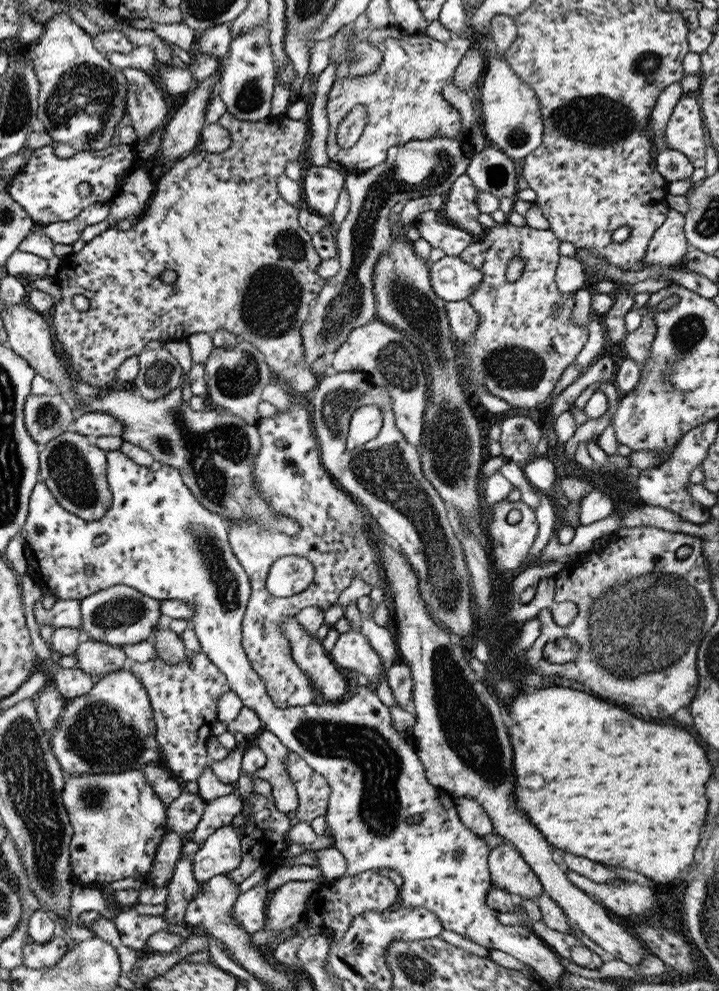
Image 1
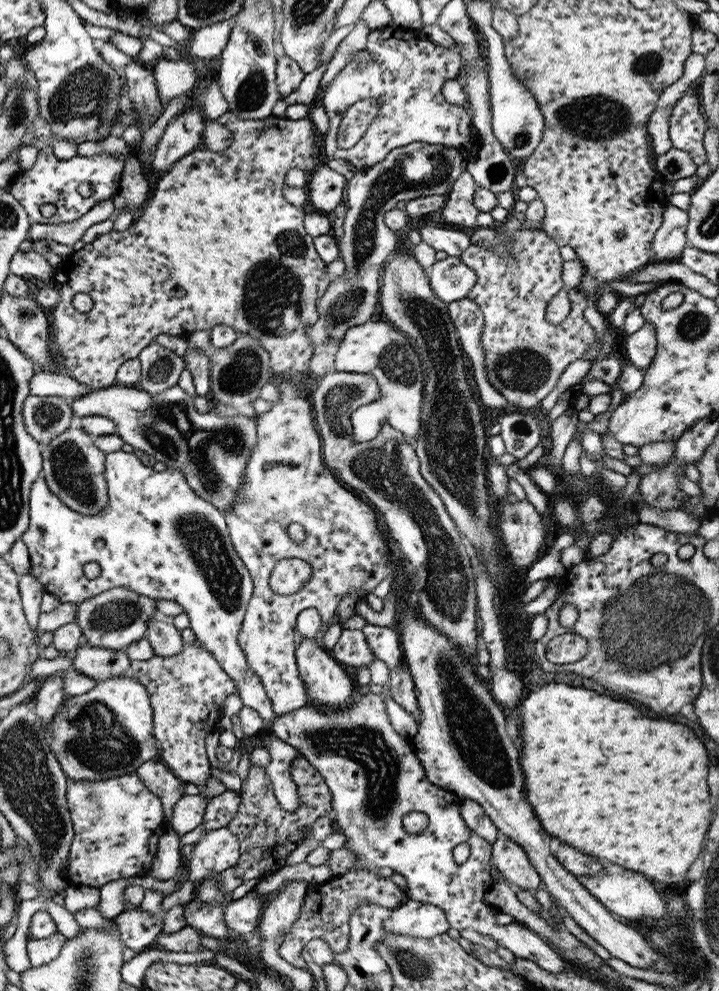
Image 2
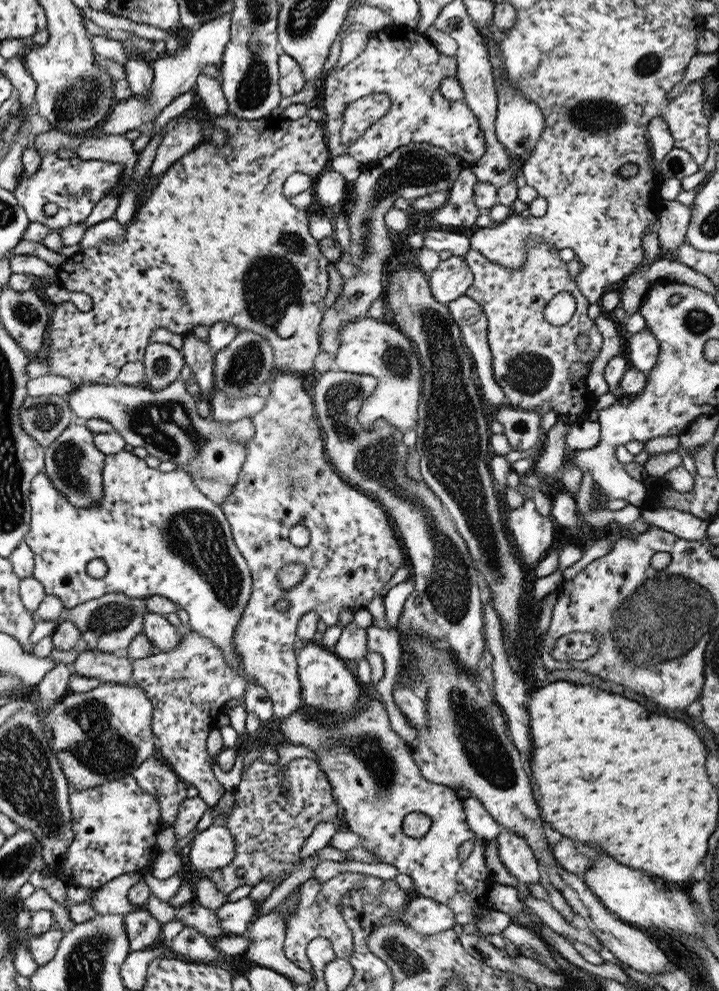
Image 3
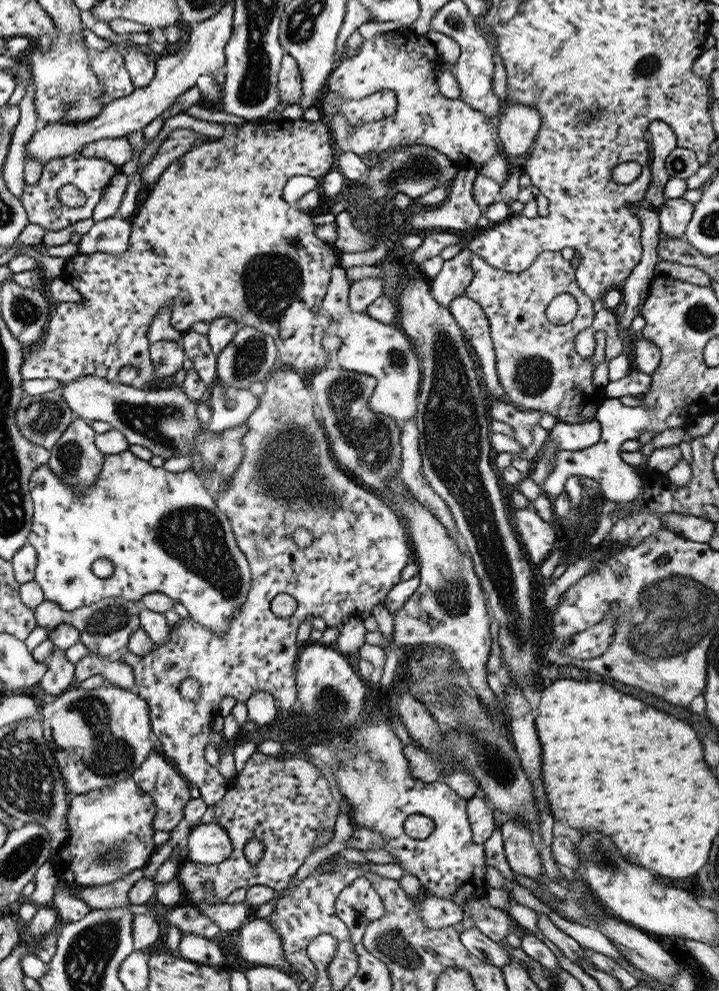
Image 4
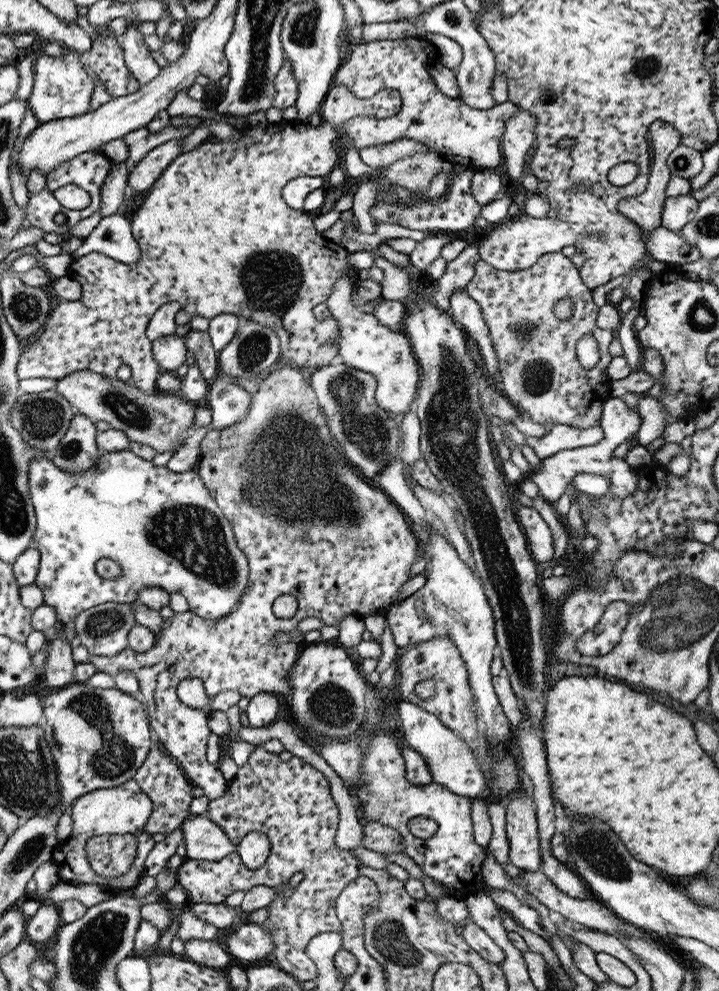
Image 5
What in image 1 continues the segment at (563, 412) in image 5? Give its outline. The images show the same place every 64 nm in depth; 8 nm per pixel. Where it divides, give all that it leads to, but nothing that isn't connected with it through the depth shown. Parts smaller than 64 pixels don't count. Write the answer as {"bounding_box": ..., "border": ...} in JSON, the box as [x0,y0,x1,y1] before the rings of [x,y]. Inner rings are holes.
{"bounding_box":[457,224,587,408],"border":[[[505,224],[486,229],[482,238],[471,240],[458,256],[482,274],[477,288],[466,298],[478,314],[478,325],[470,338],[458,342],[457,360],[461,378],[467,377],[467,382],[472,384],[482,384],[485,390],[491,391],[513,408],[533,408],[545,404],[545,398],[552,392],[561,373],[575,361],[587,340],[587,329],[570,319],[574,293],[560,293],[556,288],[554,278],[560,256],[557,250],[559,243],[549,229]],[[512,256],[522,260],[523,270],[517,280],[509,282],[506,266]]]}

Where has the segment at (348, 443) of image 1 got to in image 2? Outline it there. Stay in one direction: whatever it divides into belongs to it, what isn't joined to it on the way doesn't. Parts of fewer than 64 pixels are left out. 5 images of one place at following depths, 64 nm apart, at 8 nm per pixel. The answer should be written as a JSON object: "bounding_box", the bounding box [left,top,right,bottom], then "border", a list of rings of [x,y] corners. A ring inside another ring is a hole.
{"bounding_box":[334,319,424,443],"border":[[[379,319],[349,327],[344,332],[334,355],[334,367],[337,372],[371,375],[377,383],[378,398],[362,404],[349,416],[351,423],[349,430],[353,443],[373,439],[385,421],[395,430],[402,432],[406,439],[415,438],[419,428],[424,375],[420,358],[411,340],[403,332]]]}

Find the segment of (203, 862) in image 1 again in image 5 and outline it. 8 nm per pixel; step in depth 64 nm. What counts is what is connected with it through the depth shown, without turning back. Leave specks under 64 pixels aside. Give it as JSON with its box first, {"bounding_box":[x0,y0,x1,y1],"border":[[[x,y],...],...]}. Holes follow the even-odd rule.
{"bounding_box":[180,814,234,860],"border":[[[205,814],[187,815],[180,824],[185,846],[185,860],[221,860],[234,851],[234,845],[221,828]]]}

